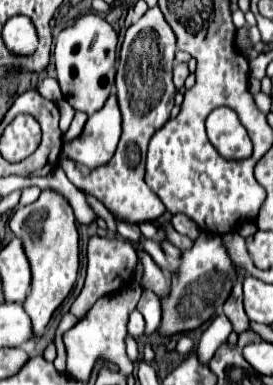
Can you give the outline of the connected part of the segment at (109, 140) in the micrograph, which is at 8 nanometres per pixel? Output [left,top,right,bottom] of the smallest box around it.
[61,90,121,170]

